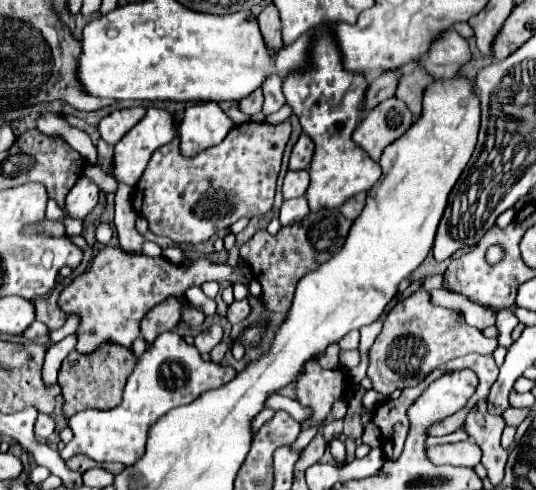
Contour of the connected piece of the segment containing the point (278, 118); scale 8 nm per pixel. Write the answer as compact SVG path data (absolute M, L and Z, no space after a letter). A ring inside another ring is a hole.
M285 104L279 111L266 117L265 121L269 122L270 124L277 125L288 120L292 113L291 107L288 104Z

